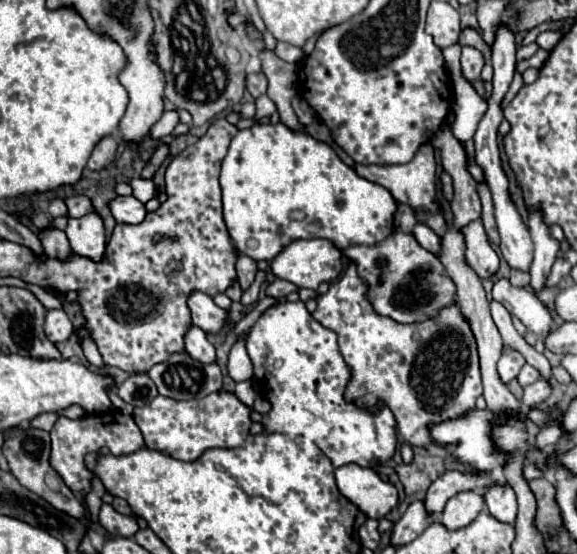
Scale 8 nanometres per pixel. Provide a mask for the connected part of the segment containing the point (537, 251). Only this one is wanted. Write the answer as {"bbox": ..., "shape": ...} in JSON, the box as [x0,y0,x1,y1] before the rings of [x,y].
{"bbox":[528,209,560,291],"shape":[[[528,209],[528,229],[534,241],[534,261],[530,265],[532,281],[530,285],[540,291],[546,283],[546,277],[556,261],[560,243],[550,235],[550,227],[544,223],[544,215],[540,209]]]}

